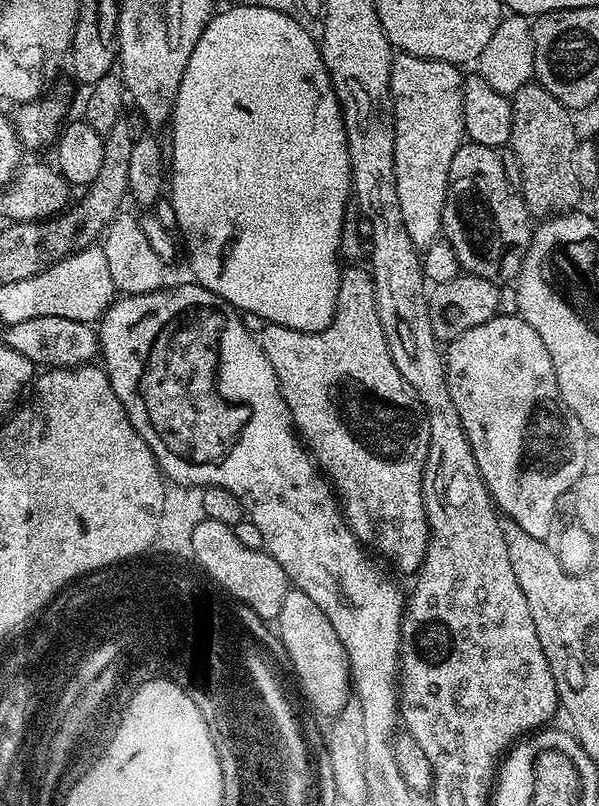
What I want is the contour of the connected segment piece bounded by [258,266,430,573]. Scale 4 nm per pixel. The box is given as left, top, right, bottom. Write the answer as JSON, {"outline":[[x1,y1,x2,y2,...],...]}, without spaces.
{"outline":[[348,266,341,271,336,313,332,325,328,328,324,328,321,332,299,332,277,324,265,323,258,333,258,339,266,358,270,358,270,366,274,366,274,374,278,378,284,401,292,415,292,423,296,425,296,431,313,461,318,465,319,471,330,481,342,505,348,529,355,534,365,549,373,548,378,555,385,556,398,571,415,573,424,562,424,553,428,551,428,515,424,509,424,467,430,446,430,426,428,416,424,412,424,405,416,401,416,395,410,390,402,374,398,374,398,366,394,366,394,358,390,358,390,346,386,342,386,334,382,334,382,322,378,318,376,309,372,273,367,267,356,267,360,266]]}

